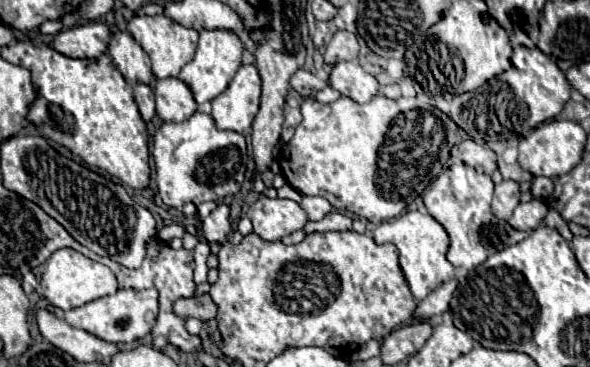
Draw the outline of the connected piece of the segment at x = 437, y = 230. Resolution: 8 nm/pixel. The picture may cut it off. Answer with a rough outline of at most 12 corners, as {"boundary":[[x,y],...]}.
{"boundary":[[408,211],[374,229],[398,247],[416,301],[454,279],[448,235],[430,215]]}

